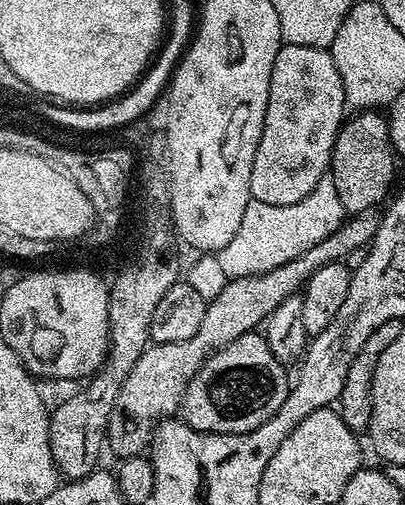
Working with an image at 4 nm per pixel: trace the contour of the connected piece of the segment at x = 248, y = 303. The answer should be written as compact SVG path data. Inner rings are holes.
M354 215L326 240L287 264L273 268L271 272L230 279L221 293L208 301L199 332L178 343L148 345L122 384L117 402L108 417L105 435L108 449L111 448L118 459L140 457L150 447L158 424L178 413L190 380L213 350L258 329L271 312L287 296L298 293L319 268L327 263L342 261L349 252L369 245L377 231L377 224L378 219L374 215Z

